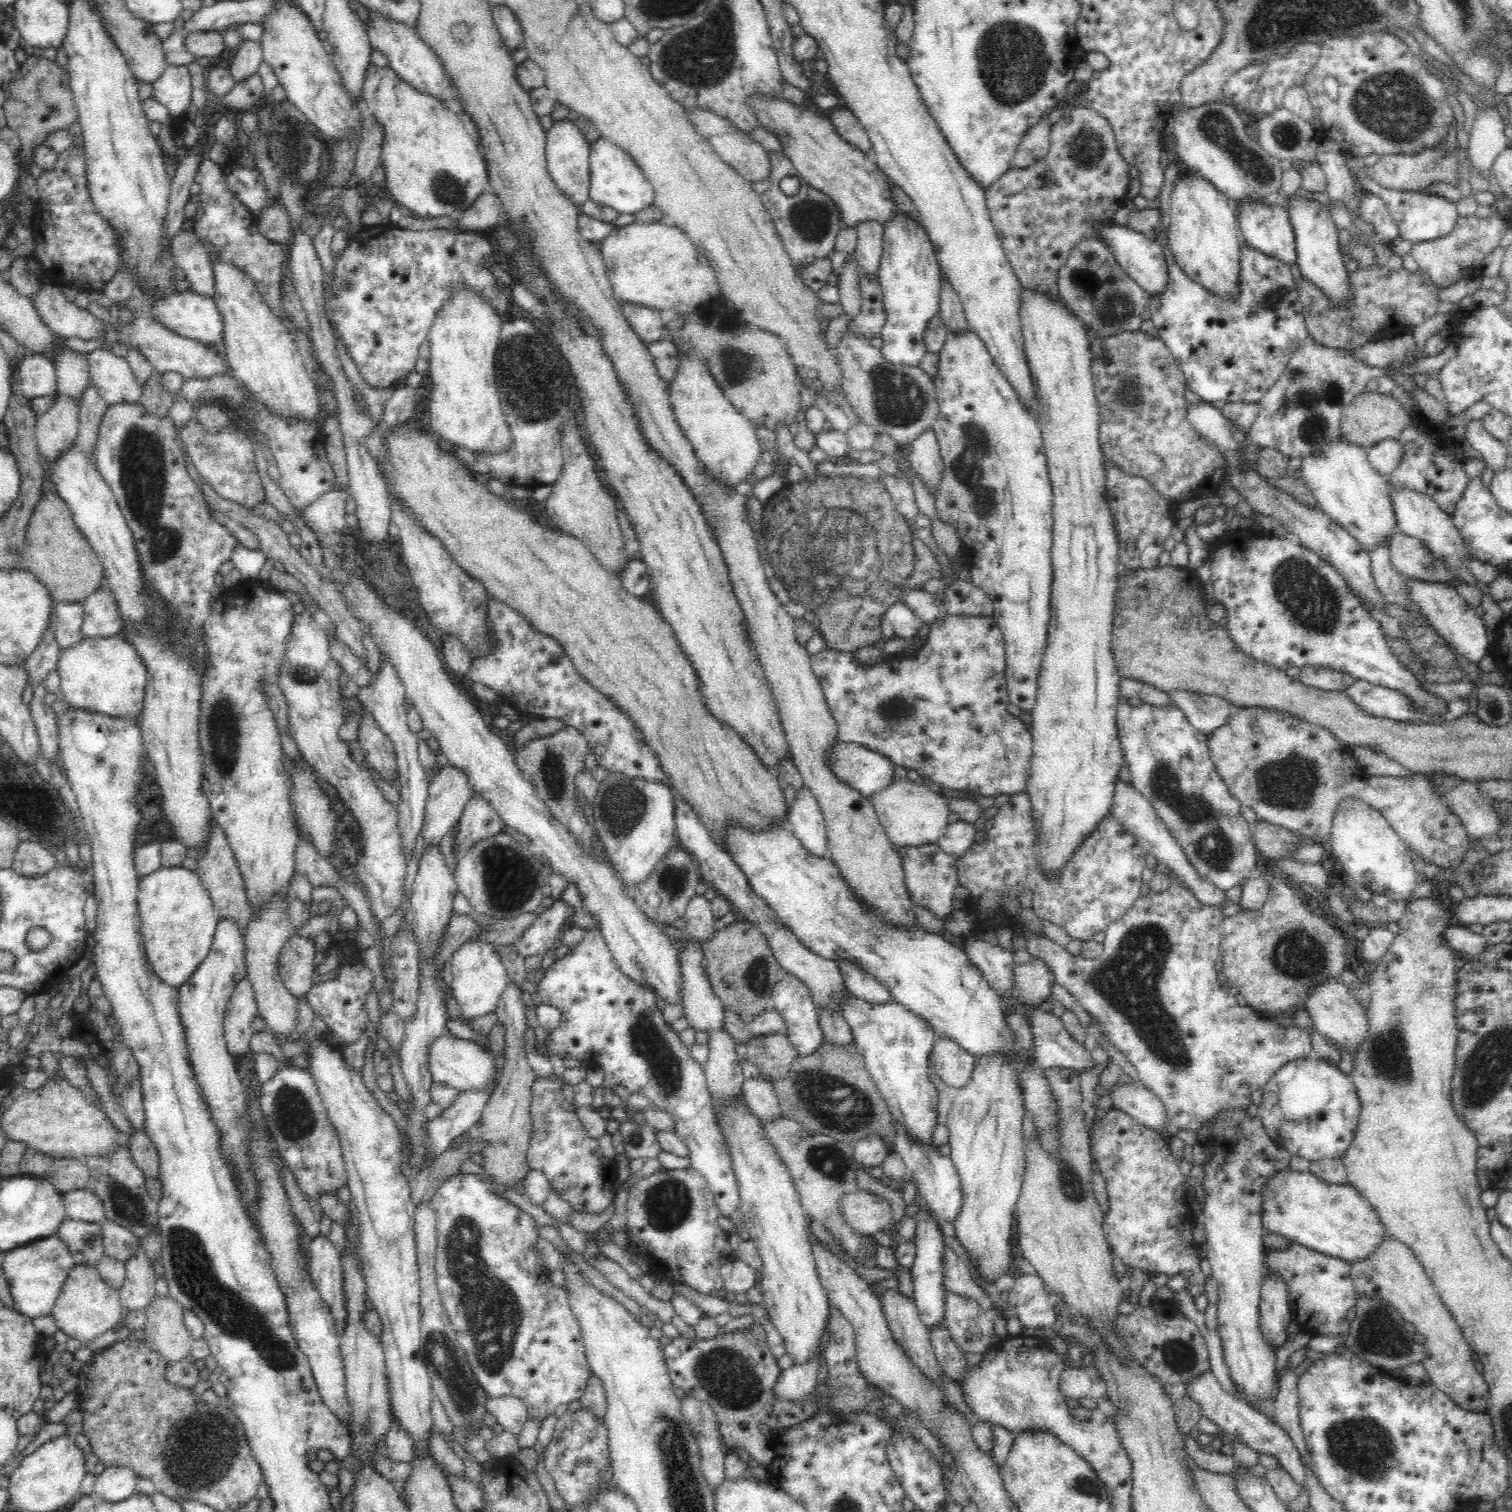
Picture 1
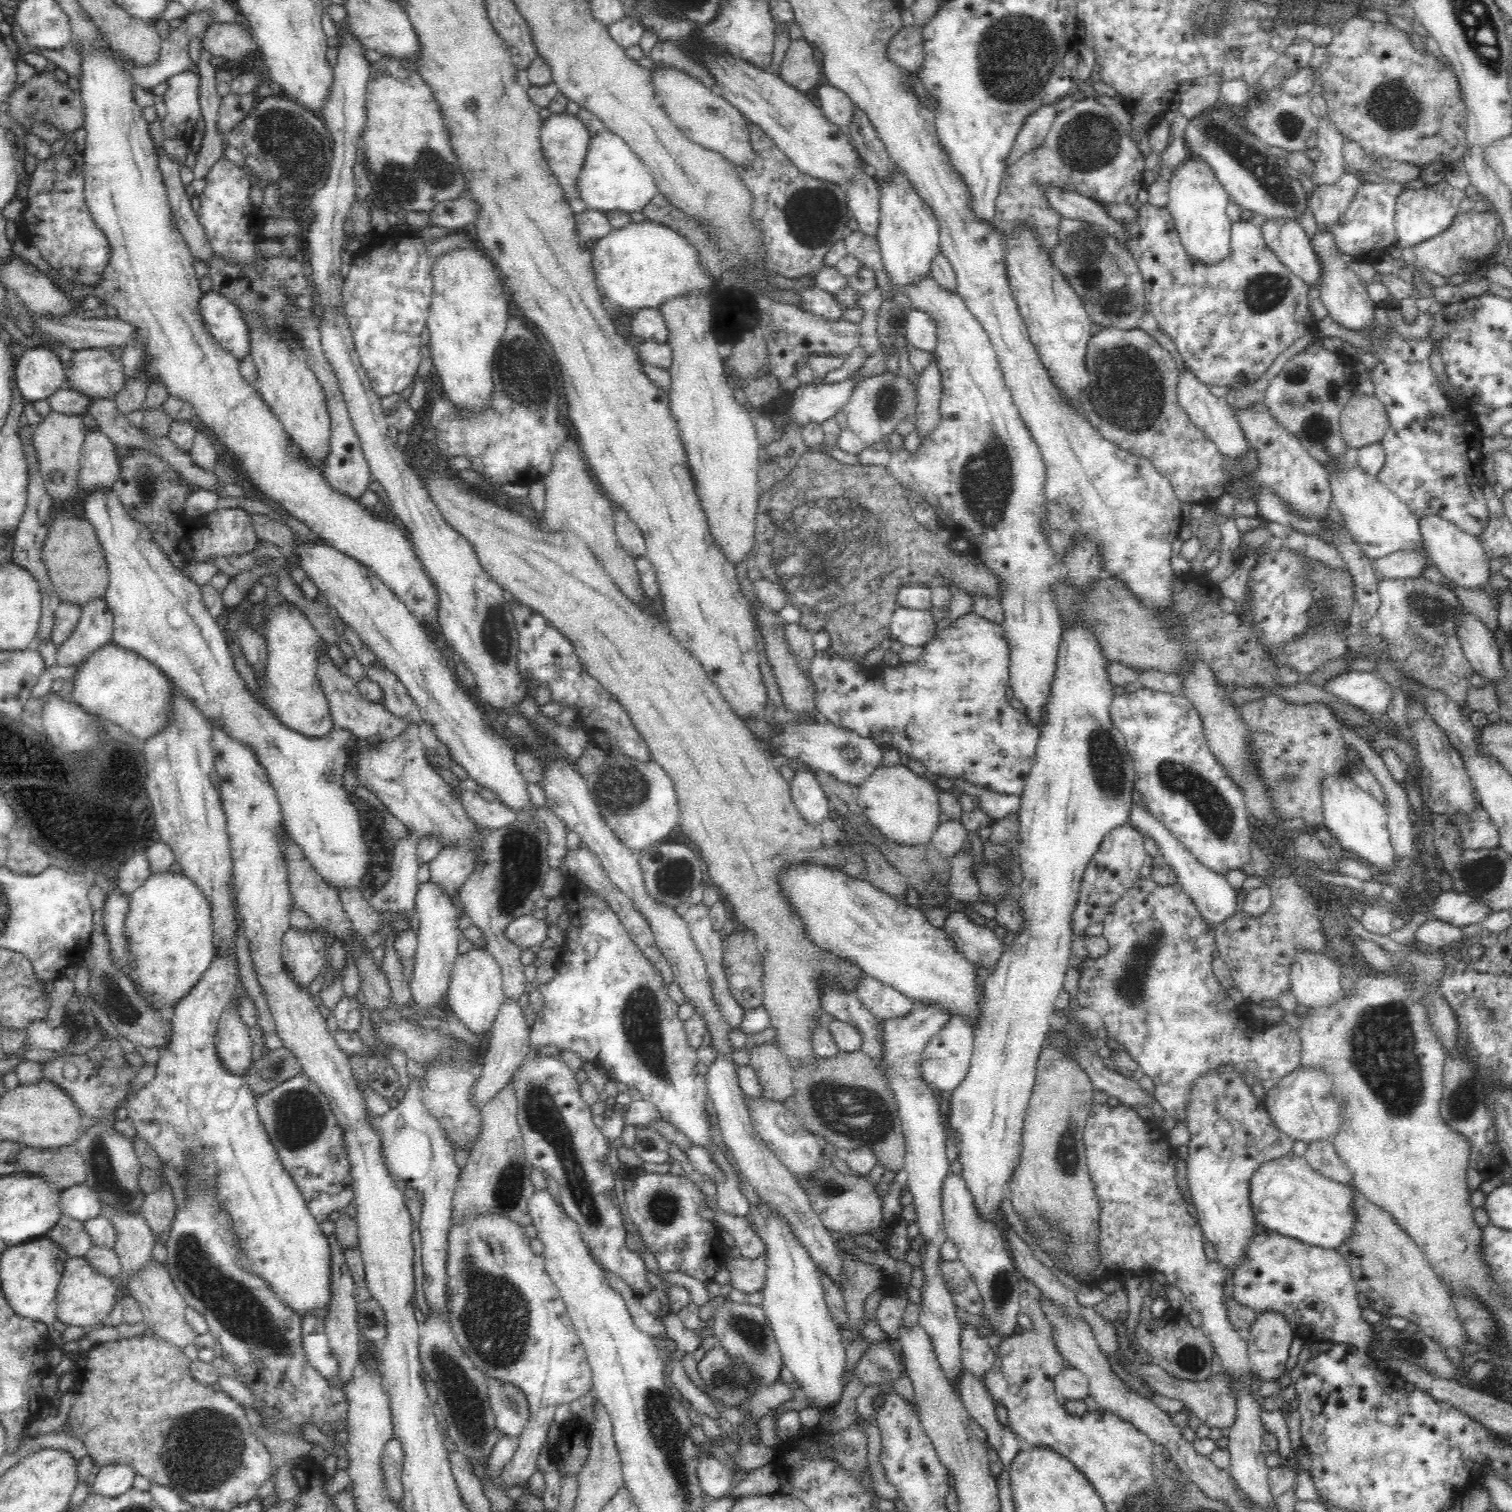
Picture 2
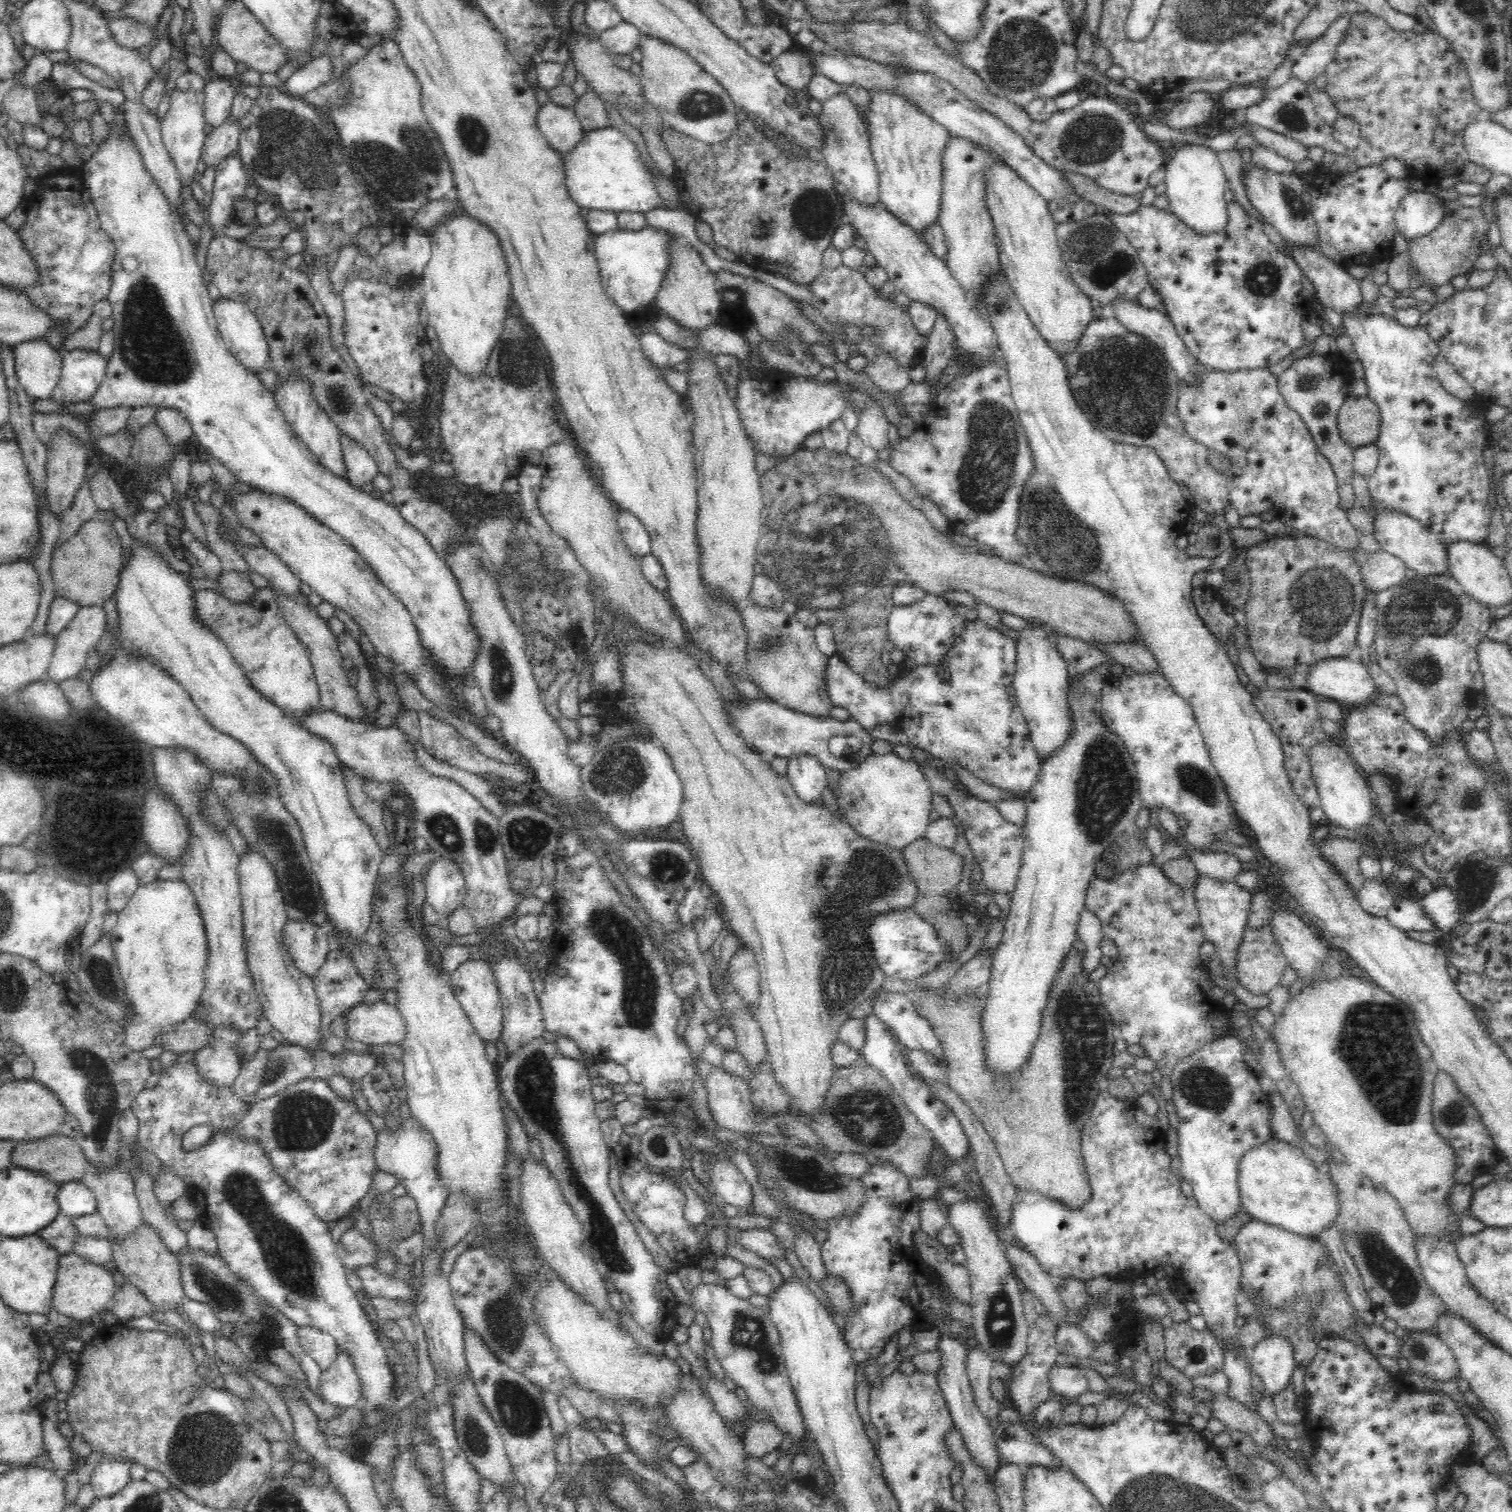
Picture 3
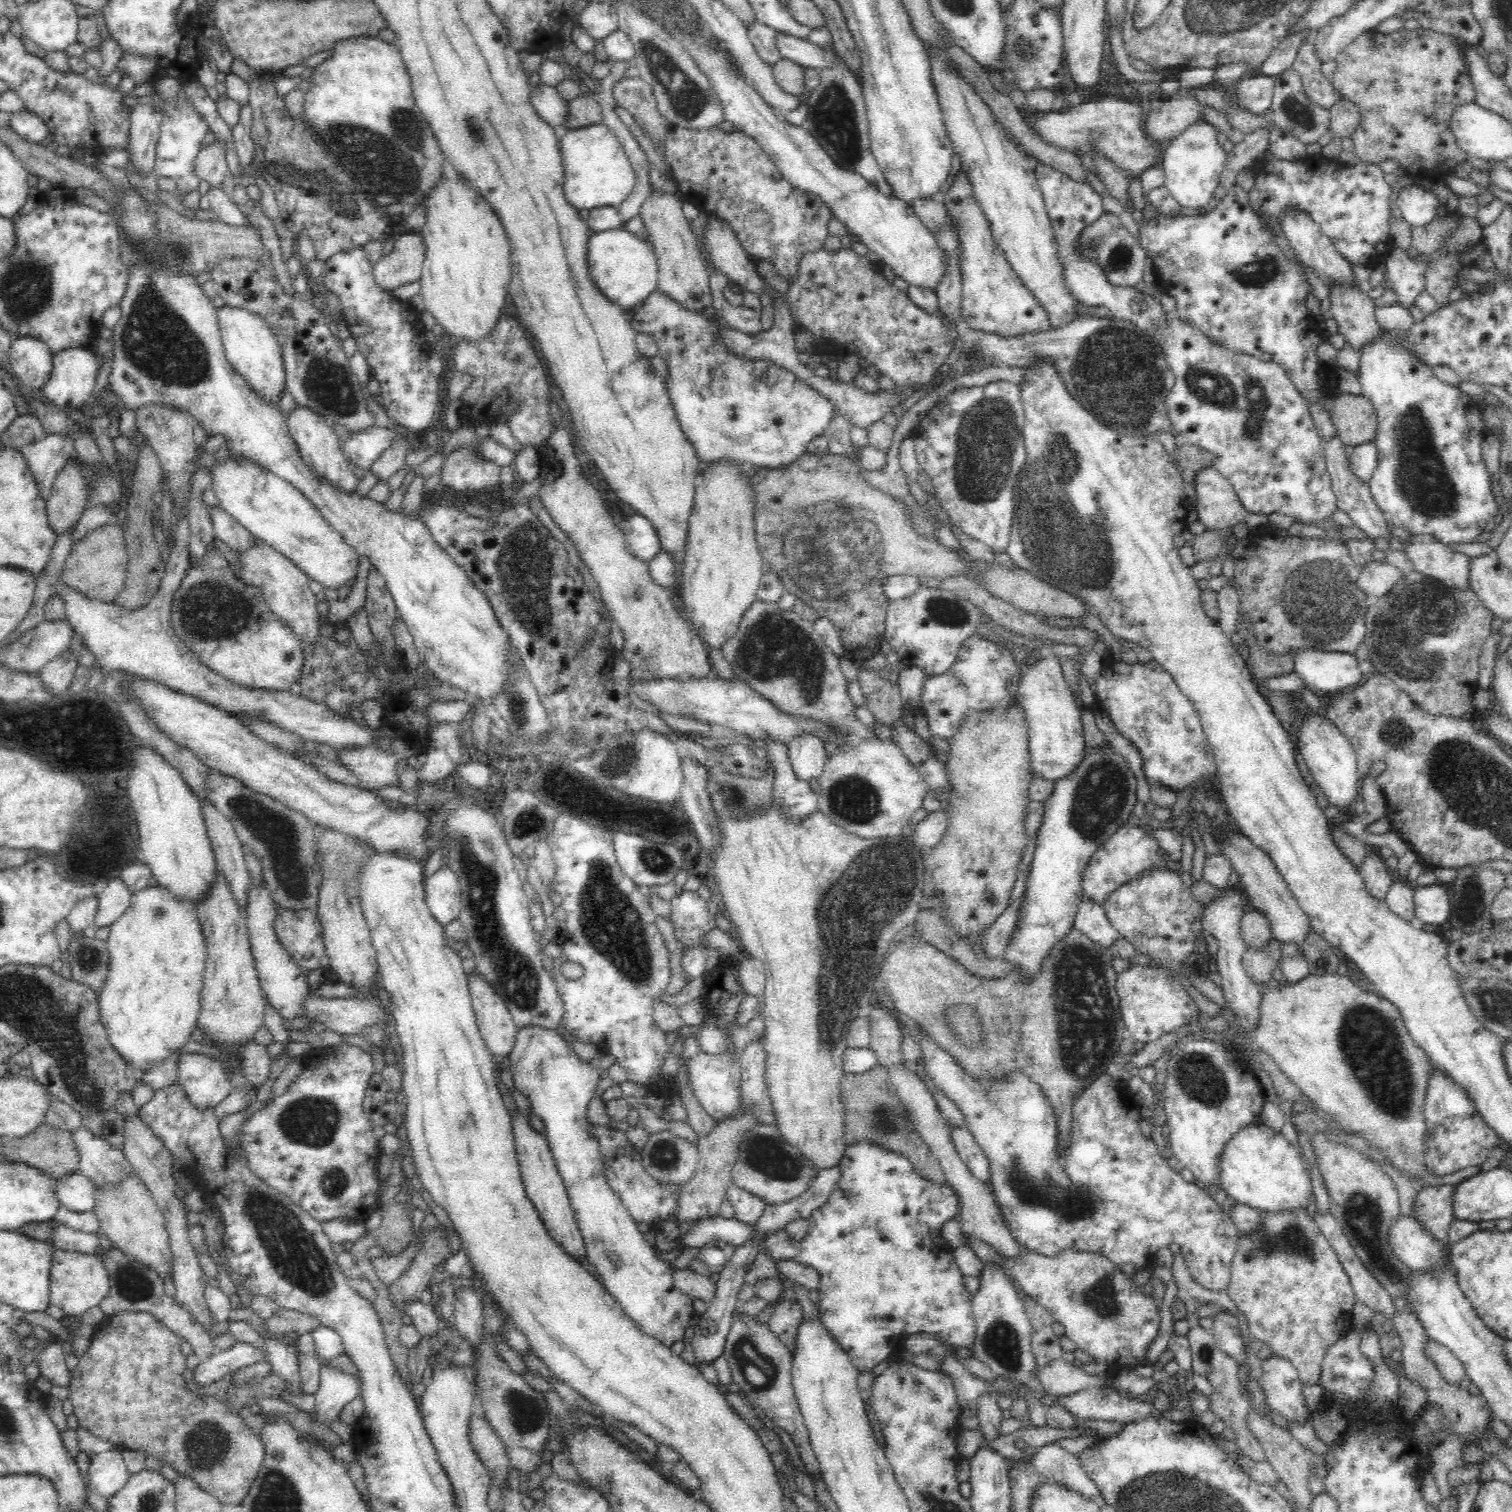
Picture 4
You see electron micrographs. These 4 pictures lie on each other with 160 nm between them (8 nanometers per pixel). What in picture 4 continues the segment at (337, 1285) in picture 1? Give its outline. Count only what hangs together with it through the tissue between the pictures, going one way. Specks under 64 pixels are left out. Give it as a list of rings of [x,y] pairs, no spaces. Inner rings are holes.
[[[320,1366],[318,1390],[314,1392],[315,1413],[313,1418],[328,1427],[330,1420],[338,1418],[340,1410],[359,1395],[359,1380],[347,1371]]]

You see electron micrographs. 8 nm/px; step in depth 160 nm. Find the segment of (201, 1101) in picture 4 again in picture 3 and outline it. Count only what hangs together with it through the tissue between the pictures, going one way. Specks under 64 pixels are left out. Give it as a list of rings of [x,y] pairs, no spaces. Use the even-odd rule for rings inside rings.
[[[212,1026],[212,1036],[210,1036],[208,1044],[195,1054],[196,1068],[204,1080],[216,1086],[231,1086],[233,1084],[243,1063],[239,1046],[237,1046],[241,1034],[242,1032],[233,1026]]]

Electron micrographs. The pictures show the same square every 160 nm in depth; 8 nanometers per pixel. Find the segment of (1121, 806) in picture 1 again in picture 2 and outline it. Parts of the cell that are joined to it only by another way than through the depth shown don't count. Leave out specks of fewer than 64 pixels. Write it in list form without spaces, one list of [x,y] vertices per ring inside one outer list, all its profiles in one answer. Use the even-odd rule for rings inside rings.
[[[1133,803],[1130,816],[1128,816],[1128,824],[1134,827],[1144,838],[1151,838],[1154,841],[1158,854],[1164,858],[1165,865],[1173,869],[1177,875],[1177,883],[1194,901],[1208,924],[1220,924],[1237,911],[1237,890],[1230,886],[1225,876],[1220,876],[1200,864],[1198,859],[1168,830],[1168,827],[1150,814],[1146,806],[1142,807]]]

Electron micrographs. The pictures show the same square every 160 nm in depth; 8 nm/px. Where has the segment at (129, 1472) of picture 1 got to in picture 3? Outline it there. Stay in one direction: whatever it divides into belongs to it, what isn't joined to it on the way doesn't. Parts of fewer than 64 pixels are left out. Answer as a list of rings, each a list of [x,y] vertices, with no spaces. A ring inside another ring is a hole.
[[[104,1455],[100,1464],[95,1466],[88,1487],[94,1497],[116,1495],[128,1484],[130,1479],[129,1461],[116,1462],[110,1455]]]

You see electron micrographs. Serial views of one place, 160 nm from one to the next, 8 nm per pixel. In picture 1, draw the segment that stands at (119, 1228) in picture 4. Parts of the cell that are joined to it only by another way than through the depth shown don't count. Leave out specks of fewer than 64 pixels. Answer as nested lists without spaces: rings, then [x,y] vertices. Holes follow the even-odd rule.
[[[156,1297],[145,1311],[146,1347],[162,1356],[169,1365],[189,1359],[194,1340],[184,1326],[184,1310],[178,1302],[169,1297]]]

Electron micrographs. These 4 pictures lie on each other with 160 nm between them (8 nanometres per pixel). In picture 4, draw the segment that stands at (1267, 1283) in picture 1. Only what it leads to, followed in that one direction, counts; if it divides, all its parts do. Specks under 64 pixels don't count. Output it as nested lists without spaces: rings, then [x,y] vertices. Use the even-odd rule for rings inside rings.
[[[1272,1354],[1262,1362],[1261,1368],[1261,1388],[1269,1408],[1288,1420],[1304,1422],[1306,1418],[1311,1418],[1312,1412],[1304,1405],[1303,1382],[1294,1365]]]

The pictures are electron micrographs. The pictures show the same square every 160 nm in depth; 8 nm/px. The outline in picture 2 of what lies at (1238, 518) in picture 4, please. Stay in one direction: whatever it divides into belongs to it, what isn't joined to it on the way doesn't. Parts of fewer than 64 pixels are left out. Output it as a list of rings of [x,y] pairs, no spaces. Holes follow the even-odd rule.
[[[1116,326],[1104,328],[1089,338],[1085,363],[1090,384],[1079,396],[1081,408],[1092,427],[1118,447],[1136,456],[1146,457],[1158,469],[1158,473],[1170,481],[1178,500],[1204,506],[1214,504],[1229,486],[1228,476],[1223,469],[1223,456],[1216,450],[1214,443],[1206,439],[1203,432],[1188,419],[1186,411],[1178,403],[1180,372],[1170,352],[1140,328],[1120,330]]]

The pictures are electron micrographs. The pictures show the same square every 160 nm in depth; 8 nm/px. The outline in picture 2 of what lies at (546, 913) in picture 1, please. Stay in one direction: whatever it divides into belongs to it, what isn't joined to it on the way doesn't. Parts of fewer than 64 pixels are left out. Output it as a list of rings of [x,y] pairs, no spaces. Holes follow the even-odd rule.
[[[532,914],[518,916],[504,928],[504,936],[520,950],[530,950],[541,945],[548,934],[546,919],[536,919]]]

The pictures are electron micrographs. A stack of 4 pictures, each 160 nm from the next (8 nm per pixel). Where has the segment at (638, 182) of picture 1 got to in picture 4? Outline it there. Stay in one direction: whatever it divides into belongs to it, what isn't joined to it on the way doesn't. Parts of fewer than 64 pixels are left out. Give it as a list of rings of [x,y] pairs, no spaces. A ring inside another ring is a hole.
[[[603,123],[569,129],[559,144],[565,181],[563,193],[566,200],[578,210],[592,210],[599,206],[617,207],[634,188],[636,179],[624,147],[614,131]]]

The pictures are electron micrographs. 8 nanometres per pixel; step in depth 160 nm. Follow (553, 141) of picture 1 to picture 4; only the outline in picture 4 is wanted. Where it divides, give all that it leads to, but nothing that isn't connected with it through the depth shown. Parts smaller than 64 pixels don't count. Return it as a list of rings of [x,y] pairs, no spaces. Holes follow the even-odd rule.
[[[540,84],[531,87],[531,101],[542,121],[546,121],[552,129],[565,126],[568,116],[568,101],[564,100],[555,87]]]

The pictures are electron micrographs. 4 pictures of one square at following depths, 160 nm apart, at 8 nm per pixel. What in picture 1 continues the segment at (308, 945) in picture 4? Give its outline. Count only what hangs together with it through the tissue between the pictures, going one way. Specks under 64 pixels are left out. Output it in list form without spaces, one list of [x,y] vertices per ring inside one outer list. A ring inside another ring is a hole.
[[[294,934],[286,941],[279,956],[280,981],[297,998],[303,998],[312,984],[312,974],[320,959],[314,945],[311,937]]]

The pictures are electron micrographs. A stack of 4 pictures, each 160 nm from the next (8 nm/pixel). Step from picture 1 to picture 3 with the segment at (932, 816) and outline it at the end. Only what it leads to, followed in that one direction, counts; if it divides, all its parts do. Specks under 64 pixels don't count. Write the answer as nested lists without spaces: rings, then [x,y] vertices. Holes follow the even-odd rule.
[[[896,753],[872,754],[854,770],[841,774],[837,788],[837,802],[845,821],[860,836],[901,850],[911,842],[925,838],[926,829],[932,822],[934,792],[913,760],[902,760]]]

